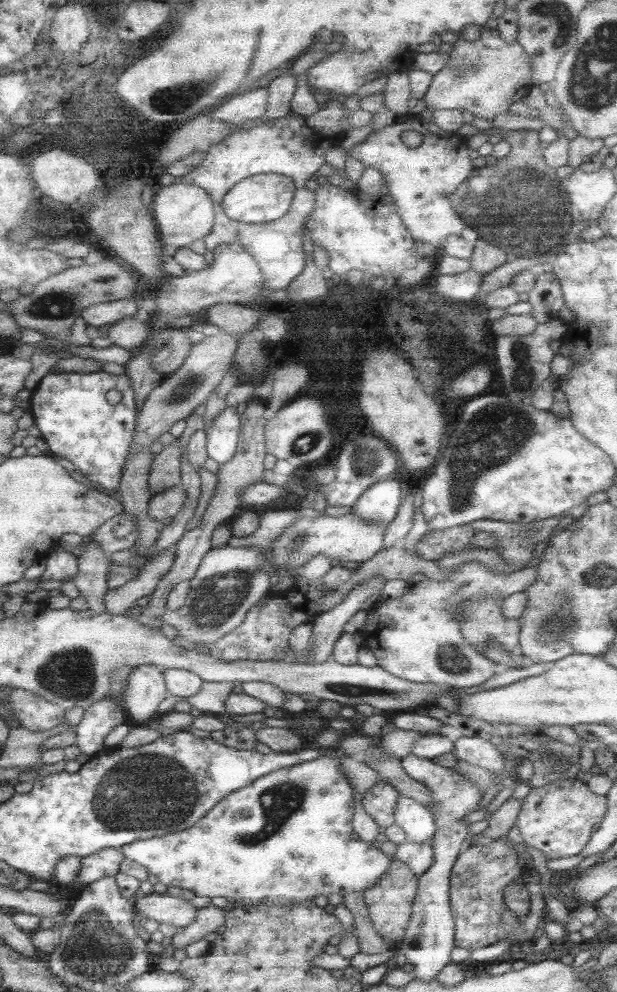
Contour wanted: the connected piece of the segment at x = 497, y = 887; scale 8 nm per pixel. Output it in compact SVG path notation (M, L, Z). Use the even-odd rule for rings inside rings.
M504 841L466 845L460 851L451 867L448 884L455 947L470 952L507 937L507 933L517 925L517 920L503 902L503 888L520 878L524 871L518 864L518 853Z

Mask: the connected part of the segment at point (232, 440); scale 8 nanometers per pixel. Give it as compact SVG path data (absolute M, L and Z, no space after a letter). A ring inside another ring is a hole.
M225 407L217 417L211 419L206 432L206 456L218 466L228 462L238 438L238 414L235 408Z

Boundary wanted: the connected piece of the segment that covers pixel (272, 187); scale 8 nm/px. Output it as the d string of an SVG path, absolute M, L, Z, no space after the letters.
M267 173L248 176L234 185L223 195L219 208L225 222L236 224L271 223L281 218L289 208L294 185L283 175Z

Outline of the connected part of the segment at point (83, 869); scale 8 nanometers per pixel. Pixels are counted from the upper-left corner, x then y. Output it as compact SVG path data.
M120 847L104 848L85 856L81 859L76 881L78 884L89 884L98 878L114 876L118 873L118 864L123 857Z

